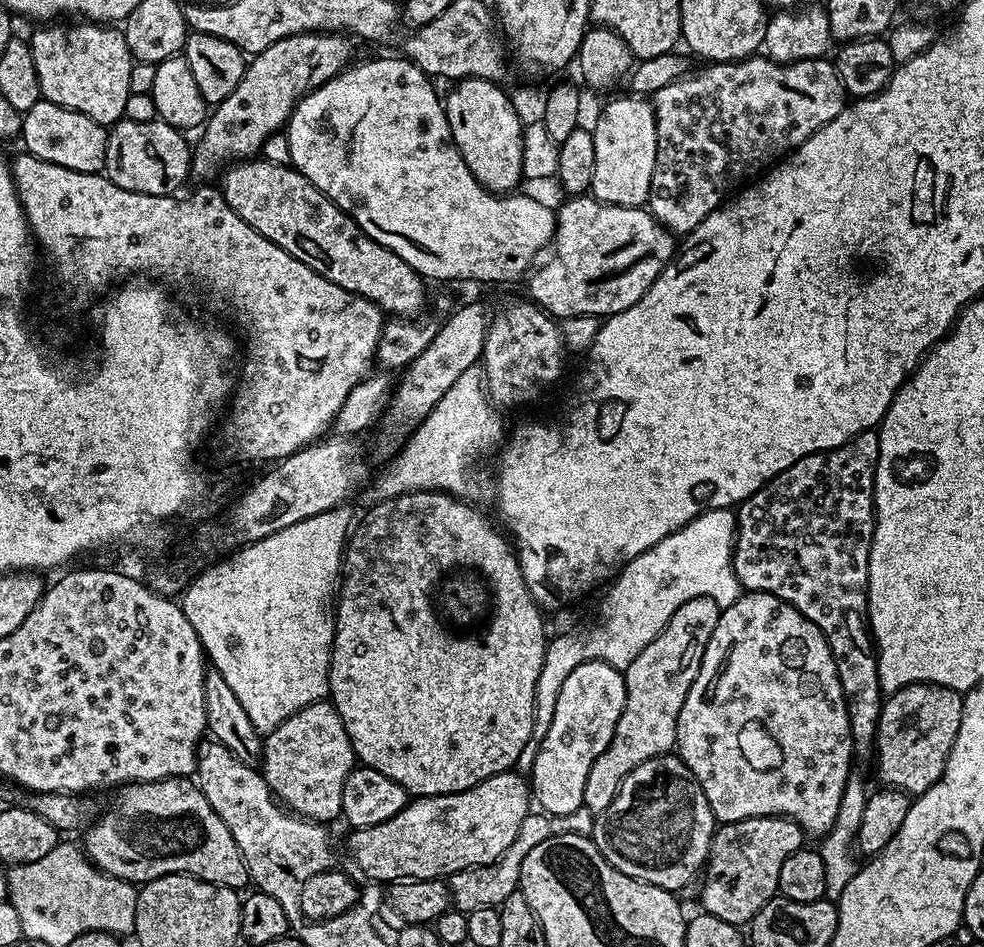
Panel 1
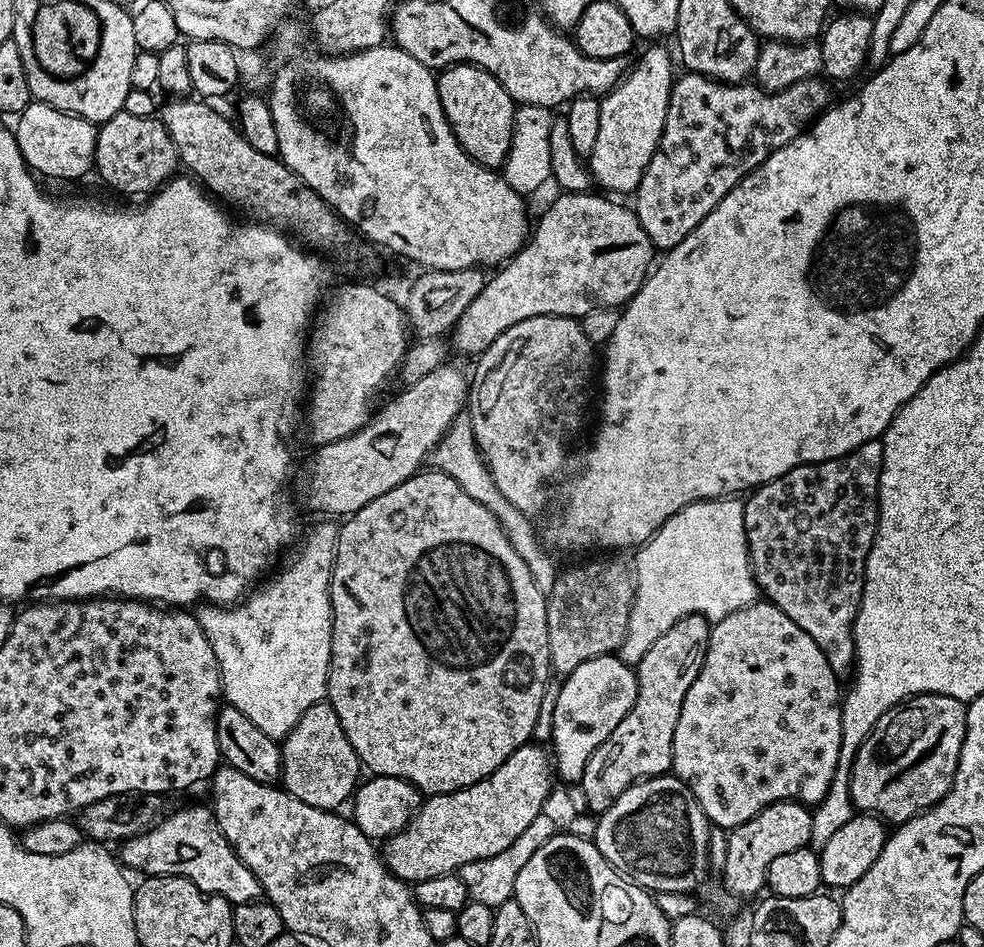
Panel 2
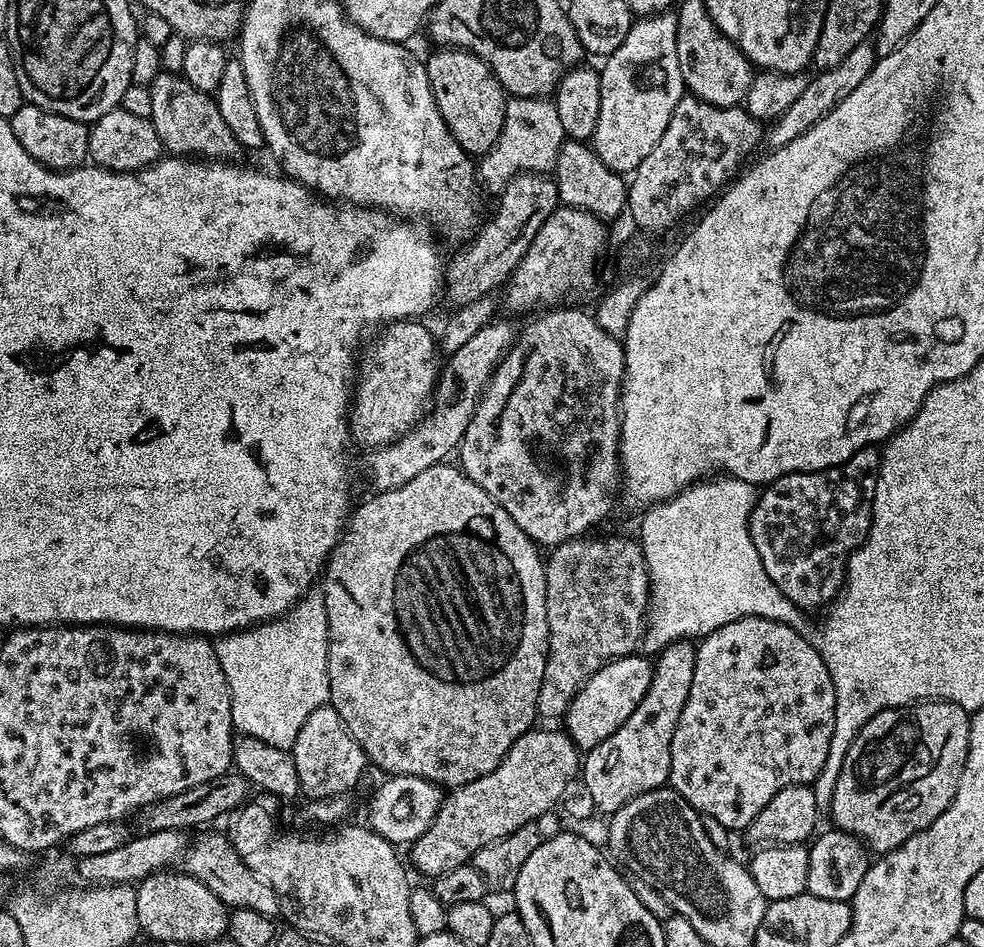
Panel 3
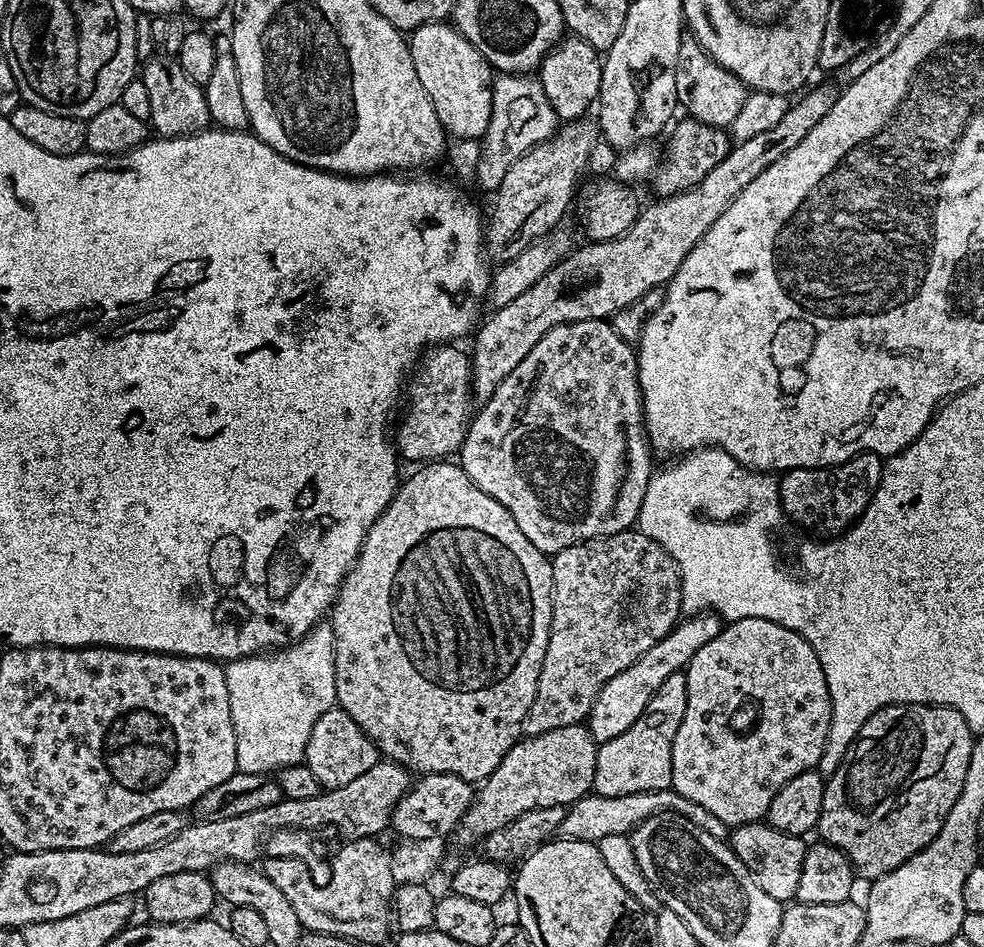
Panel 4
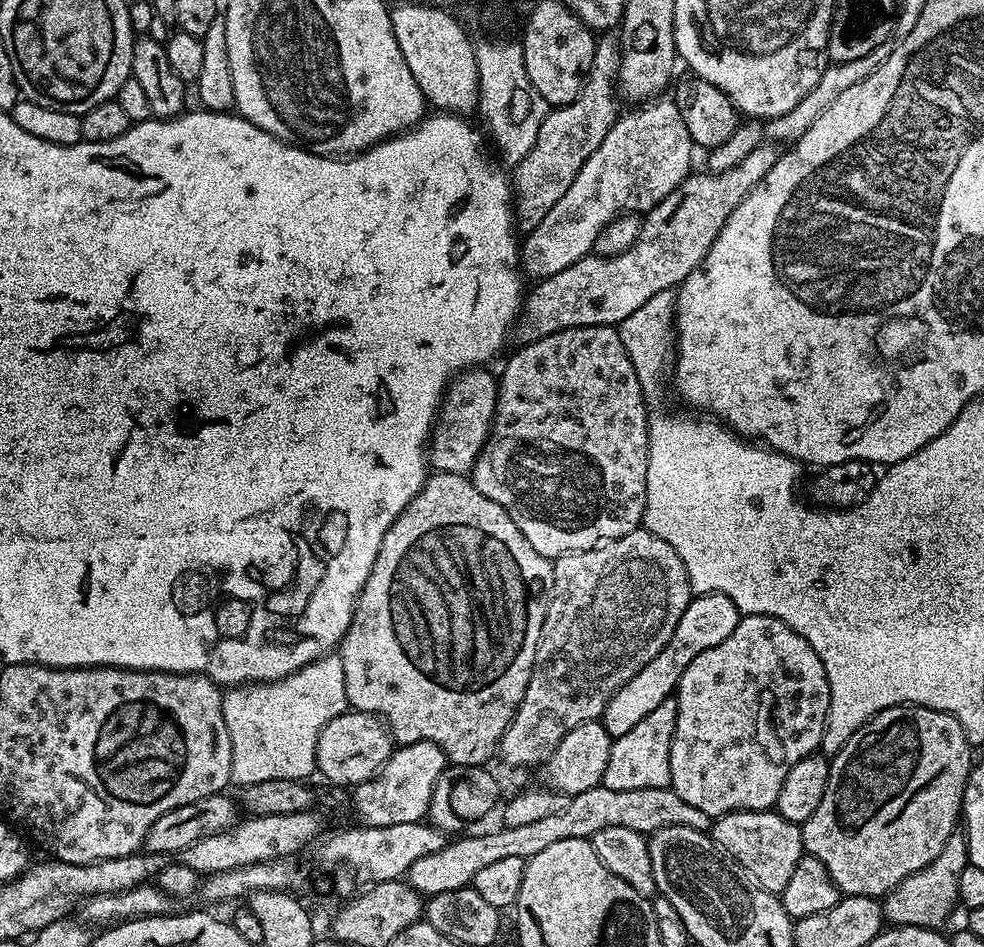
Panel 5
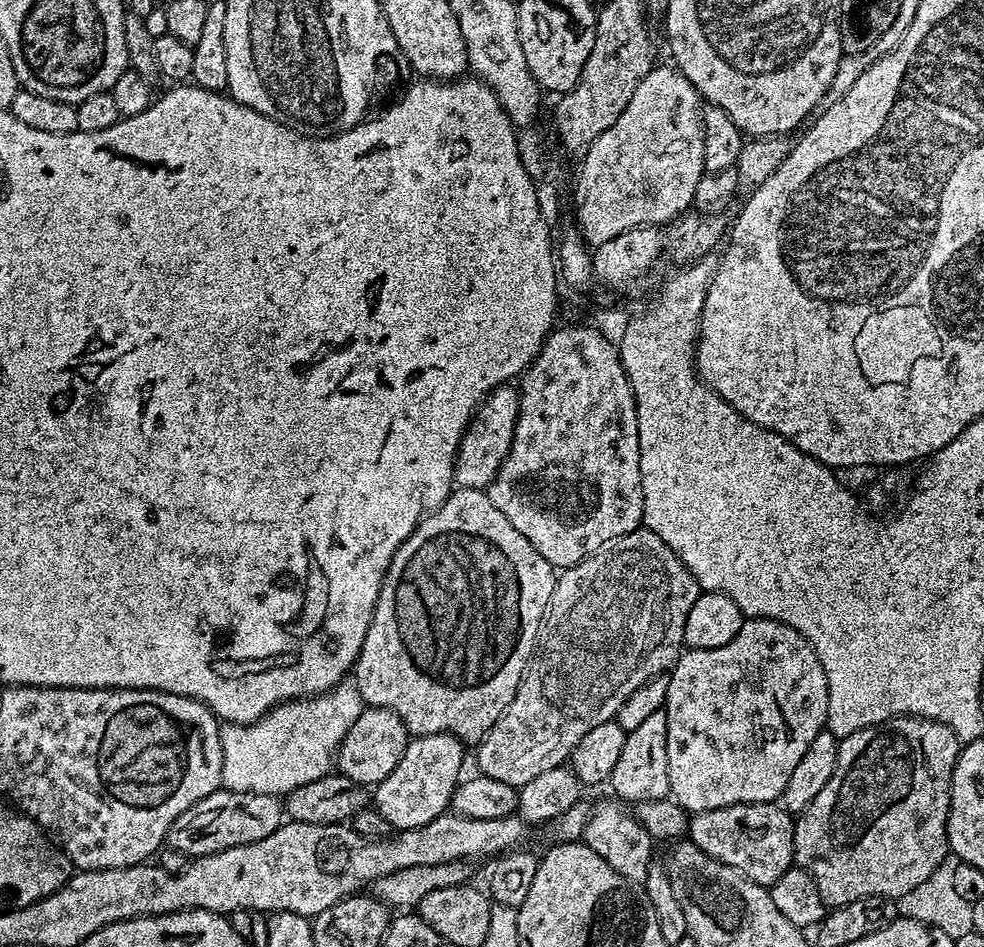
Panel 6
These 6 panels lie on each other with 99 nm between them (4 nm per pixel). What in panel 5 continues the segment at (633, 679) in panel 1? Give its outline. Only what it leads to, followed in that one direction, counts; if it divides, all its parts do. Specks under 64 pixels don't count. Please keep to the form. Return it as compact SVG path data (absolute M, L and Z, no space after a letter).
M669 698L654 710L654 714L646 714L630 734L622 734L615 737L610 750L610 762L606 762L606 774L602 781L603 787L610 790L646 790L647 788L666 788L671 785L672 775L670 774L670 746L676 729L676 701Z

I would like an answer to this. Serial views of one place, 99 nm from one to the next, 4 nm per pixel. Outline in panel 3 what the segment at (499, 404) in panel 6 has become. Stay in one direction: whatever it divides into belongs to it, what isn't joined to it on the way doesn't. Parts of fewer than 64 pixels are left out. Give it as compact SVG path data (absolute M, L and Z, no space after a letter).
M419 319L395 320L383 329L381 344L369 343L358 356L358 375L354 381L354 407L350 412L350 436L353 441L365 444L365 449L379 448L405 436L409 430L425 419L434 396L437 379L442 367L438 340Z

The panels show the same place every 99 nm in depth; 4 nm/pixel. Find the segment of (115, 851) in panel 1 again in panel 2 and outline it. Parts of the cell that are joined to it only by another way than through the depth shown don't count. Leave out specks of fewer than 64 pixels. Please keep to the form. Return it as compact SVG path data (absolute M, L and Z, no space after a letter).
M192 804L177 812L169 811L155 828L123 841L119 848L121 865L133 873L142 872L145 877L181 876L203 891L220 895L233 906L261 899L262 889L258 878L242 863L222 834L211 807Z

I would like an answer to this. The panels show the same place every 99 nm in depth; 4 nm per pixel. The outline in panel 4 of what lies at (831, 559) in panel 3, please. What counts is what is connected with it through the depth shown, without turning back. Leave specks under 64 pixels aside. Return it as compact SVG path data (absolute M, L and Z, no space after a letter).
M859 452L846 462L831 468L792 468L779 477L780 505L790 521L797 520L804 528L839 534L852 527L865 512L872 494L880 484L884 460L874 452Z

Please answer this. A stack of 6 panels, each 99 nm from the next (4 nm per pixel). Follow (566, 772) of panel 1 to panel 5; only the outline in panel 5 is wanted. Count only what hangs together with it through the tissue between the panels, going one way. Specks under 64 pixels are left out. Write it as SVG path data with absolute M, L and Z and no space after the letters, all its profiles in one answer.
M705 592L693 595L692 601L686 606L682 618L678 618L678 626L670 638L670 642L606 706L602 717L604 728L612 735L618 737L622 734L630 734L646 714L654 714L662 702L666 702L675 693L676 687L680 685L682 674L702 650L710 650L714 646L719 646L734 634L734 626L738 626L741 612L726 598L726 594L721 592Z

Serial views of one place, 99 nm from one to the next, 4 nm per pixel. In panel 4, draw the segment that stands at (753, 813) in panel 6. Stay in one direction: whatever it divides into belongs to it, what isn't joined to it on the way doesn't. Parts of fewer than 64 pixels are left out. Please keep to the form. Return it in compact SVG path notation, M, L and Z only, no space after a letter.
M767 822L738 824L731 829L730 847L732 853L744 863L746 870L750 870L754 882L758 882L758 886L762 886L770 898L781 902L796 900L798 878L802 878L802 862L808 853L804 836L791 836Z

